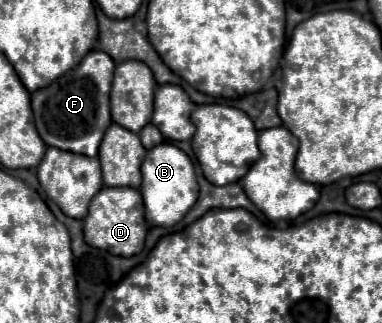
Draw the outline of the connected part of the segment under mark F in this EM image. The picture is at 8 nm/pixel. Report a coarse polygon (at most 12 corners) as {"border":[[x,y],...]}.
{"border":[[92,49],[32,93],[46,145],[98,155],[114,61]]}

